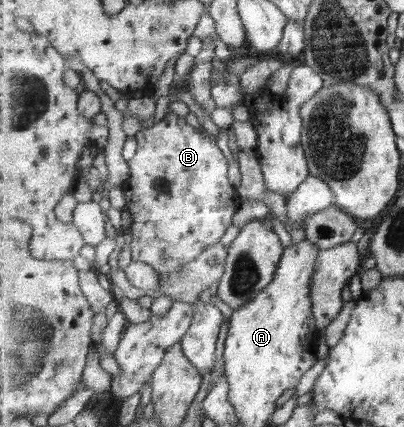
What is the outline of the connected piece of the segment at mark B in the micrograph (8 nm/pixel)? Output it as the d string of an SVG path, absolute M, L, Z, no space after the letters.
M167 112L160 122L135 134L137 152L129 161L130 179L124 186L127 212L132 218L133 260L153 266L160 275L180 272L213 244L219 243L232 226L234 214L243 202L228 178L228 160L215 139L186 122L186 117Z

